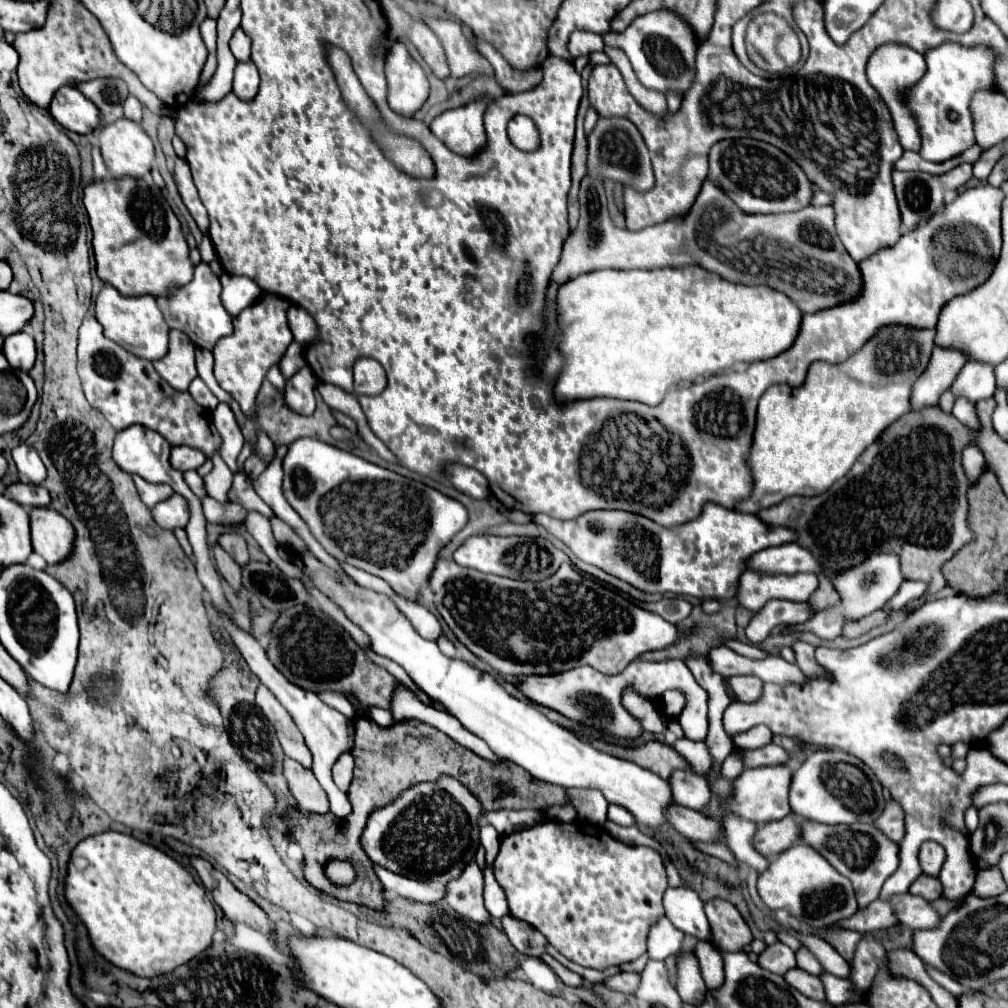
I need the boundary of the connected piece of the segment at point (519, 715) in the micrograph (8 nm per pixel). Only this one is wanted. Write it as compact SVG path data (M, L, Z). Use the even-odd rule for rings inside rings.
M311 552L293 554L293 562L303 568L307 576L313 578L315 586L325 592L335 604L339 604L345 612L349 612L349 620L353 620L361 630L365 630L371 638L371 648L397 662L405 668L405 672L413 678L413 682L429 694L431 700L439 700L451 716L455 716L467 730L483 738L489 748L505 760L511 760L523 766L531 776L563 786L563 788L595 788L601 790L607 802L619 804L627 808L637 822L663 830L671 828L665 818L665 810L675 804L671 796L671 788L667 780L657 778L657 774L617 756L609 756L605 752L595 750L593 746L581 742L565 728L547 720L537 706L527 700L519 700L511 696L499 682L495 674L483 672L465 660L447 658L441 654L435 642L419 636L411 622L399 612L399 608L383 594L373 590L355 586L345 576L323 566ZM335 576L341 576L343 586L335 582Z

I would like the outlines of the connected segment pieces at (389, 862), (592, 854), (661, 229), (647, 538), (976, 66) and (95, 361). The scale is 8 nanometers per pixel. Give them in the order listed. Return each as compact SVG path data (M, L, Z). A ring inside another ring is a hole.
M441 776L437 782L411 786L397 802L375 810L367 820L361 844L367 856L389 872L447 884L459 878L469 862L475 862L475 852L481 846L481 816L479 800L455 778Z
M547 820L547 822L541 822L537 826L513 832L513 834L501 838L501 848L499 848L499 854L495 858L493 874L495 874L495 878L499 882L499 886L507 894L511 916L515 916L519 920L525 920L527 924L537 928L549 940L549 944L555 946L565 958L569 958L569 960L573 960L573 962L577 962L581 966L587 966L587 968L603 970L603 968L617 966L617 964L623 964L623 962L633 962L635 958L639 958L647 950L649 928L653 926L653 922L657 922L657 918L665 916L661 898L663 898L663 892L667 890L667 874L665 874L661 856L653 848L647 848L647 846L623 844L623 842L615 840L611 834L607 834L601 826L593 826L593 824L565 824L565 822Z
M599 122L595 130L589 134L589 154L587 154L587 174L581 180L579 188L579 202L581 202L581 218L575 230L567 236L563 244L561 258L557 266L551 272L551 282L565 284L579 274L601 270L601 268L683 268L683 266L701 266L709 272L719 274L721 278L745 286L769 286L773 290L783 292L787 298L791 298L801 312L815 312L821 308L829 308L841 302L847 302L855 298L861 290L861 274L857 268L857 262L849 258L847 250L843 248L841 240L837 238L835 224L833 224L833 208L821 206L811 210L813 206L807 206L797 212L785 212L785 214L743 214L729 196L713 182L705 182L689 208L687 214L681 218L671 218L665 224L645 228L643 232L629 232L619 230L607 212L607 198L603 182L623 182L631 184L631 172L627 172L627 150L611 146L611 134L607 130L601 130Z
M707 502L695 520L669 528L625 510L589 510L573 520L555 520L547 514L535 514L533 522L563 540L579 560L593 564L639 590L659 594L673 592L697 598L735 596L737 578L745 570L745 560L751 554L795 540L793 532L787 528L767 526L755 514L727 510L715 502Z
M945 42L937 48L931 48L925 52L925 62L927 62L927 72L923 78L913 84L905 92L905 104L909 110L915 114L915 120L919 124L919 134L921 134L921 150L919 154L925 160L931 162L943 162L949 160L957 154L961 154L973 144L975 144L975 130L973 130L973 116L971 116L971 100L973 94L979 90L993 90L995 88L995 64L997 64L997 54L989 46L963 46L957 42ZM955 112L957 120L951 120L949 114Z
M87 316L79 328L77 360L77 372L89 404L101 410L115 430L141 424L165 436L173 446L191 446L201 450L207 458L219 452L221 434L213 424L211 412L193 402L189 392L173 390L169 382L165 382L155 372L149 360L141 360L135 354L129 354L125 348L105 338L101 324L93 316Z

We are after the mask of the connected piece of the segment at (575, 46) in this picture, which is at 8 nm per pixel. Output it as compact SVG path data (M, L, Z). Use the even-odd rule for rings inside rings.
M571 32L569 42L567 42L567 50L569 50L571 58L589 56L591 52L603 52L603 48L605 48L605 44L603 44L601 36L595 32Z

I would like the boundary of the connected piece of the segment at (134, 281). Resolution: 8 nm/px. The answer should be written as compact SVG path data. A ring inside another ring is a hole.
M109 178L93 180L83 190L83 204L89 214L93 230L93 250L97 260L97 276L115 286L123 296L153 294L163 296L169 286L181 286L193 278L193 262L189 260L189 246L181 232L181 224L171 206L161 194L161 188L149 184L145 178Z

